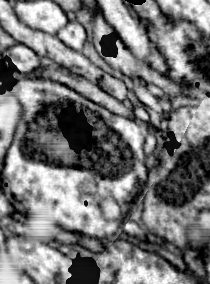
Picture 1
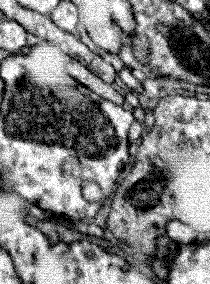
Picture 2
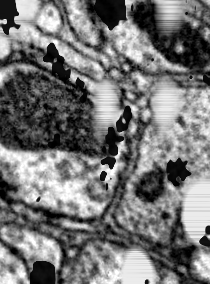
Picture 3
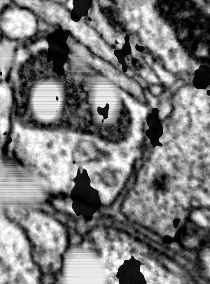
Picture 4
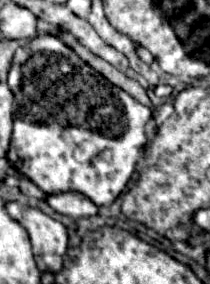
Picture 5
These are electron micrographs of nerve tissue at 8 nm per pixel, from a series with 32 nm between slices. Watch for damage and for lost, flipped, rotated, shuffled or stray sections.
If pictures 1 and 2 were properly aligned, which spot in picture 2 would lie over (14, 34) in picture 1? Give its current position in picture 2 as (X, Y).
(5, 12)

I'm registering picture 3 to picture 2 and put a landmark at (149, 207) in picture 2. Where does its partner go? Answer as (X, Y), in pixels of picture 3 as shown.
(156, 198)

